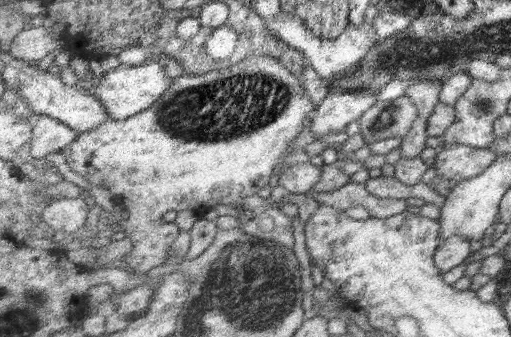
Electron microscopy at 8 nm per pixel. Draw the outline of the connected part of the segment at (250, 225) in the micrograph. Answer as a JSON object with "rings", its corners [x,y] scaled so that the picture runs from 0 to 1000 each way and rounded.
{"rings":[[[526,611],[505,623],[503,641],[483,662],[472,659],[468,682],[479,685],[479,694],[491,700],[544,718],[566,739],[577,727],[569,644],[562,644],[546,620],[530,620]]]}

